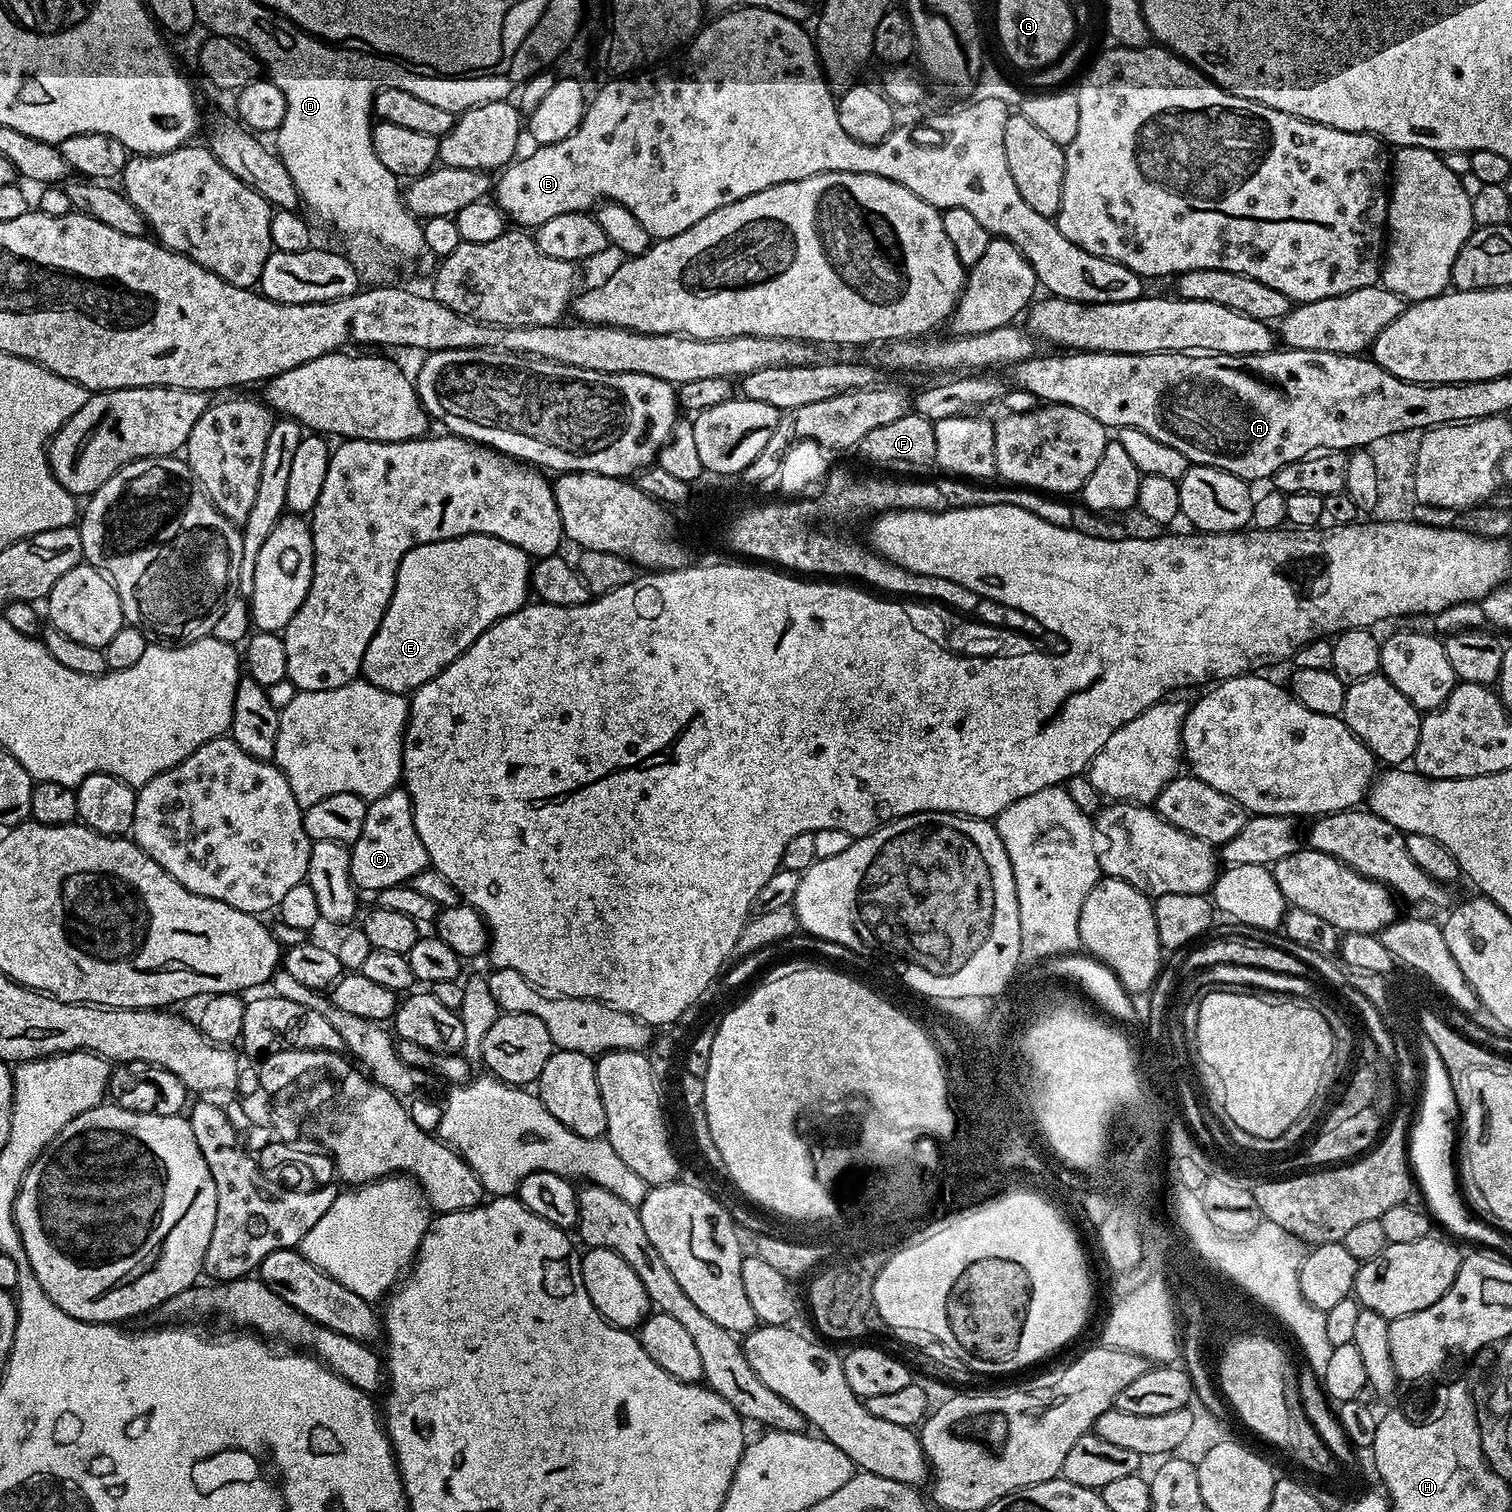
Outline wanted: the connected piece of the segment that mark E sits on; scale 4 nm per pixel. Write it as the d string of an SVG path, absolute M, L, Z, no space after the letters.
M472 532L469 536L459 536L453 540L416 544L413 546L402 558L402 562L398 566L398 574L394 582L392 597L386 606L384 617L374 634L374 638L370 638L370 646L366 646L364 667L362 669L363 679L387 692L399 692L401 694L411 694L426 682L430 682L443 668L450 666L450 662L454 662L459 658L488 627L492 624L497 624L502 618L506 618L524 607L530 596L532 566L533 561L530 559L528 553L522 551L518 546L514 546L497 536L487 536L486 534L478 534L477 532Z

